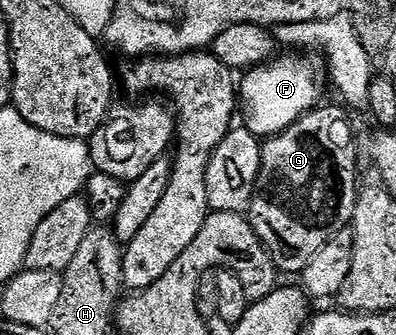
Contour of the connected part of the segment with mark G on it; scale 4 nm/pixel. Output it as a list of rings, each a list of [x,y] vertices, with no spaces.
[[[343,105],[324,106],[299,118],[290,128],[274,134],[263,143],[261,178],[258,193],[250,207],[250,221],[274,261],[277,271],[299,275],[326,248],[334,236],[345,233],[352,225],[356,200],[362,182],[356,179],[356,134],[352,131],[349,111]]]

